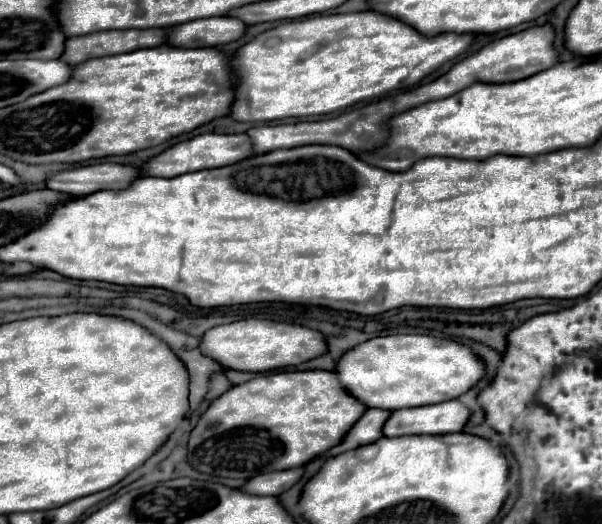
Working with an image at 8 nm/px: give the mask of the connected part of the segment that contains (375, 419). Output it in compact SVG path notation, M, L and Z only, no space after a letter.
M368 408L360 416L358 424L354 424L354 428L350 428L350 432L344 436L342 444L334 446L330 452L324 452L318 458L332 458L332 456L338 456L342 452L348 452L348 450L354 450L358 446L366 446L366 444L372 444L372 442L380 440L382 438L382 426L384 426L388 416L390 416L388 410Z

